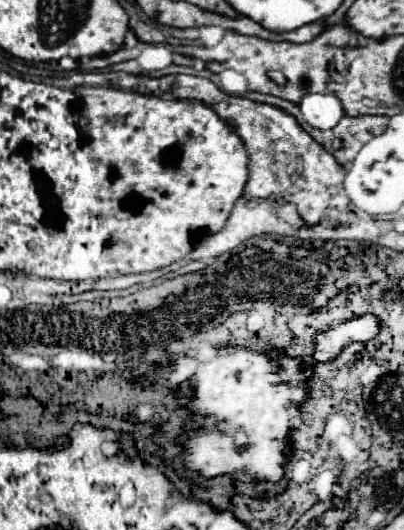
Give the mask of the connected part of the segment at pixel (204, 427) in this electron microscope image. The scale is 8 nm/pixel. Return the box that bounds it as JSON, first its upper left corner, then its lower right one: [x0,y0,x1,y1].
[153,313,381,481]

